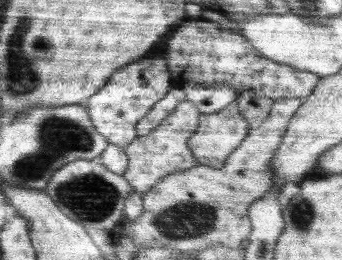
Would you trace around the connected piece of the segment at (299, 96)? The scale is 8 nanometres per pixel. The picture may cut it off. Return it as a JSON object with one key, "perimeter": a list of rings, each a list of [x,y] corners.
{"perimeter":[[[192,19],[182,23],[170,34],[170,40],[165,41],[164,52],[172,80],[178,86],[190,81],[200,85],[216,85],[226,81],[240,96],[250,90],[255,96],[268,97],[276,102],[298,103],[310,96],[321,80],[318,74],[262,57],[246,37],[208,19]]]}

